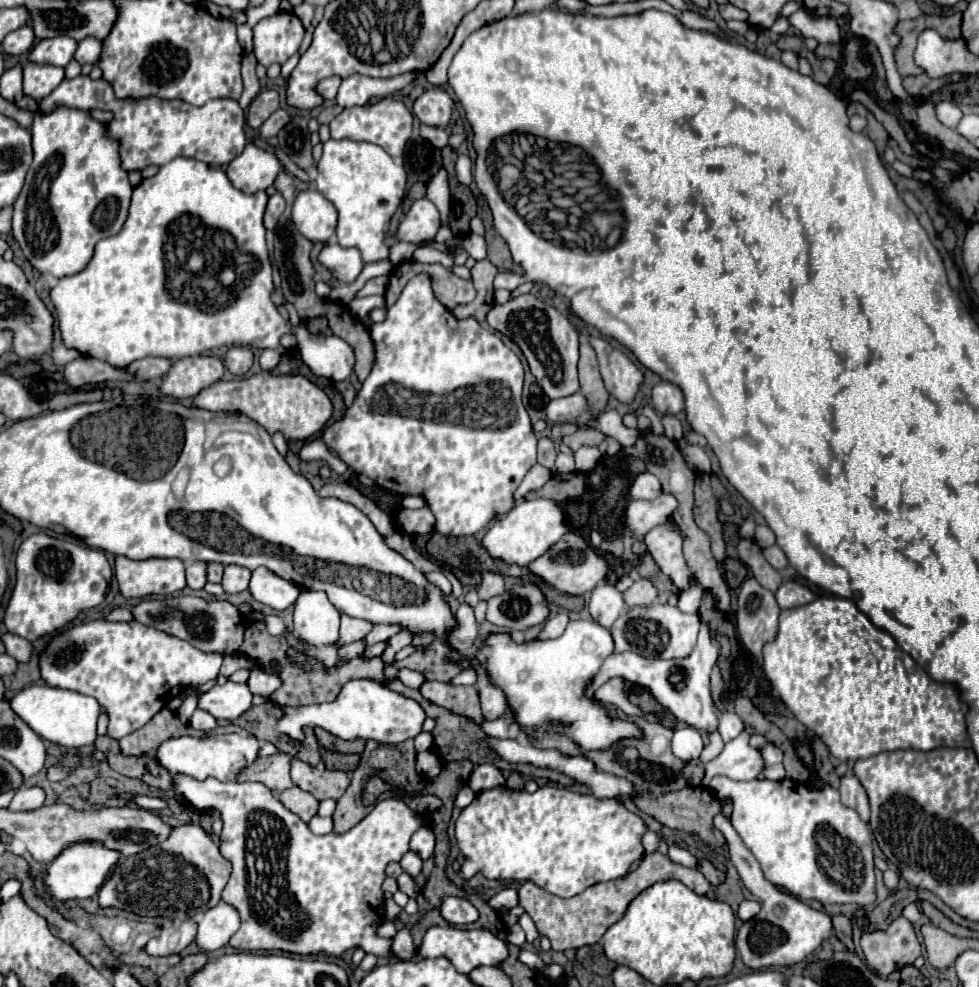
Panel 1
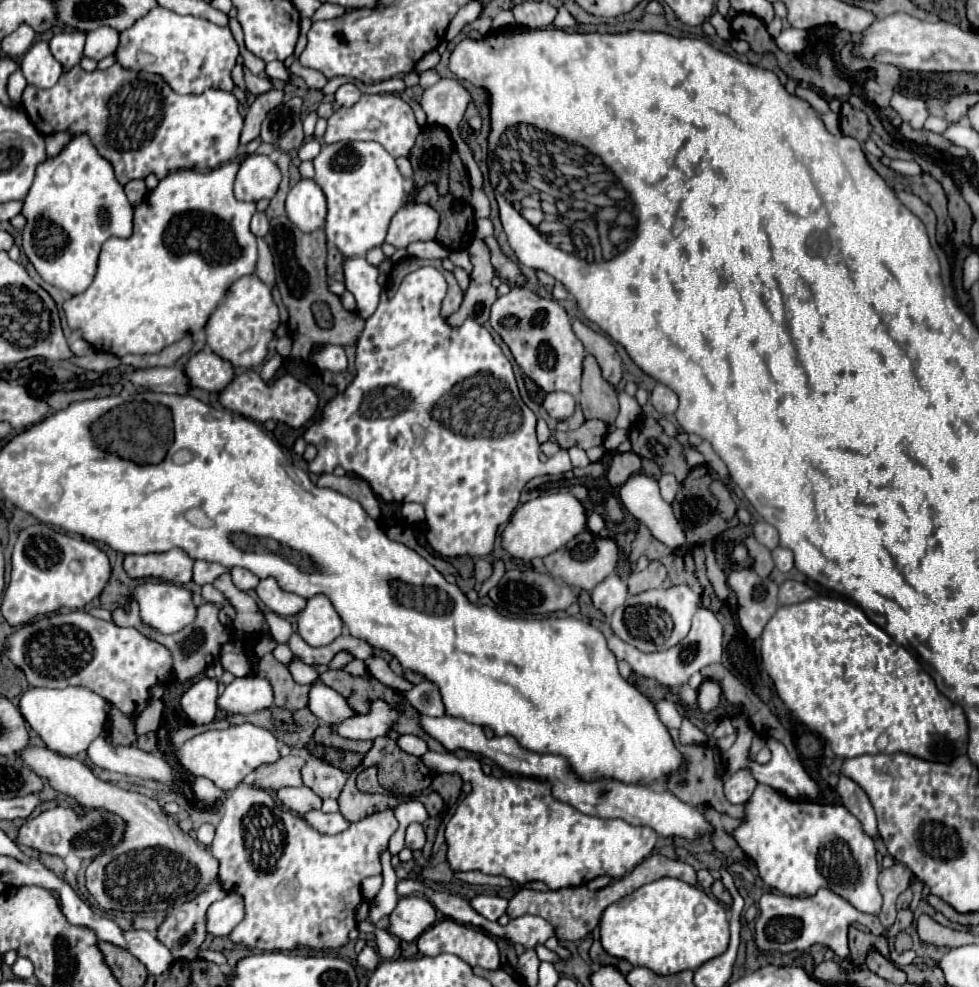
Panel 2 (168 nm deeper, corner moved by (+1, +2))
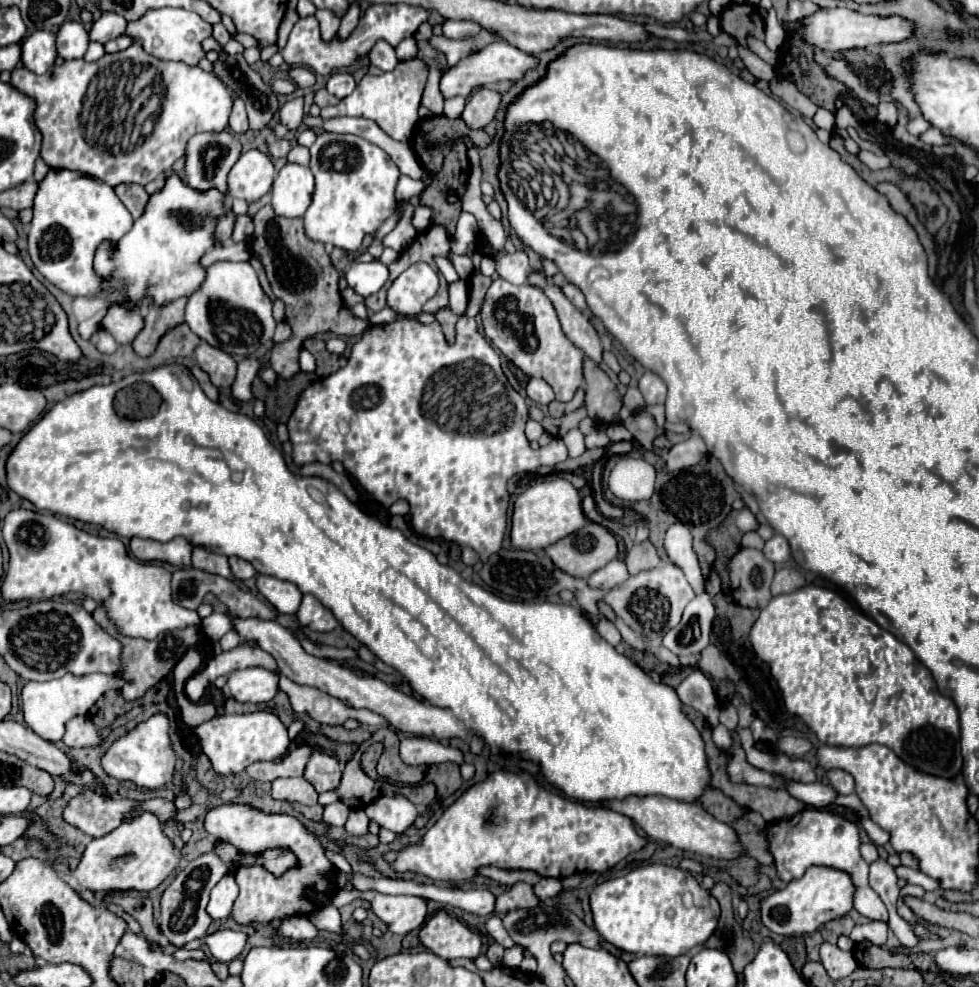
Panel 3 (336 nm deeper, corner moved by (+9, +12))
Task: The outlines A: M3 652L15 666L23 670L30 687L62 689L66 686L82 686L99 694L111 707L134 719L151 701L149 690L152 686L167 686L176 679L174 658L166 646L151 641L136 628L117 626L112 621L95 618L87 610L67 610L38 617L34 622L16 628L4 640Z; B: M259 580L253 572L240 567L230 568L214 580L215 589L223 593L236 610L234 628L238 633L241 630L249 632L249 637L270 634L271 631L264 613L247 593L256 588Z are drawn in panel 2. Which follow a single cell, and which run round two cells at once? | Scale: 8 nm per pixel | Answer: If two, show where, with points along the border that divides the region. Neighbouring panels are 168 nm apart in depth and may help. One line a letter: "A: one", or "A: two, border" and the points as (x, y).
A: one
B: two, border (229, 570), (233, 584), (246, 593)

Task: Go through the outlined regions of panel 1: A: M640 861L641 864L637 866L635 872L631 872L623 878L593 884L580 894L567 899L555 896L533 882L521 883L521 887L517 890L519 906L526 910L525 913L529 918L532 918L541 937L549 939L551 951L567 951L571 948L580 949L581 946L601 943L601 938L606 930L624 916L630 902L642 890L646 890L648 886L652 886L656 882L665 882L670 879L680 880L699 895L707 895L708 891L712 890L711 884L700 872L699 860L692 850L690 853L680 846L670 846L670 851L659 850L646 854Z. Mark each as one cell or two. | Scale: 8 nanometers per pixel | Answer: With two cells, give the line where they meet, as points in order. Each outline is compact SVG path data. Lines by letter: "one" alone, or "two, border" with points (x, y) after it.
A: two, border (665, 853), (678, 863), (698, 869)

